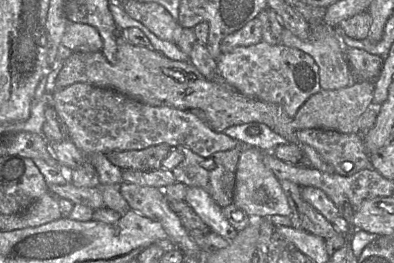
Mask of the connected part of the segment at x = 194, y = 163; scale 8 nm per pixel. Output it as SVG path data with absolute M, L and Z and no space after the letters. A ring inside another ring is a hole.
M241 144L227 151L220 151L208 157L202 157L184 146L178 146L184 155L183 161L172 169L176 182L184 183L188 187L201 187L206 190L220 207L233 203L236 180L236 169L240 154L245 144Z

